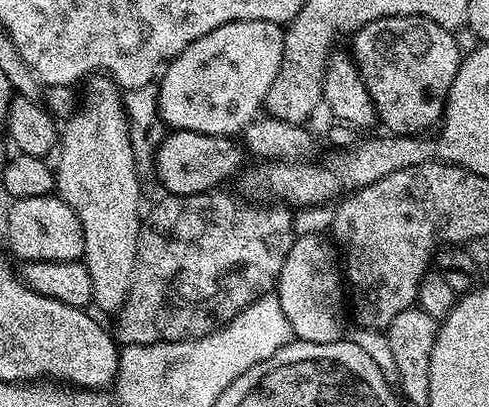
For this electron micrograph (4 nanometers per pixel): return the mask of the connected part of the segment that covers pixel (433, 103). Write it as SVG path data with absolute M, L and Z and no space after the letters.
M390 16L369 22L354 33L354 40L353 59L365 82L365 90L369 90L369 98L373 98L375 103L378 123L383 123L387 127L384 129L396 136L430 133L442 121L447 95L453 86L453 78L457 78L461 53L454 31L437 26L437 22L428 20L425 16Z

